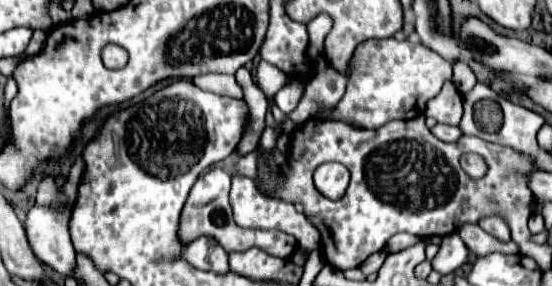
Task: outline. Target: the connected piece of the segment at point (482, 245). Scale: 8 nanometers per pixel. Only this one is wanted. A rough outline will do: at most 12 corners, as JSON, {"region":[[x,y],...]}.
{"region":[[478,224],[458,228],[470,252],[486,256],[490,252],[518,254],[518,246],[498,242]]}

